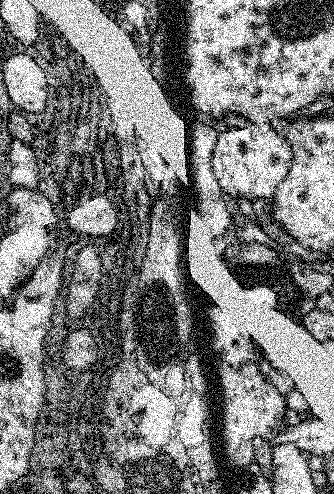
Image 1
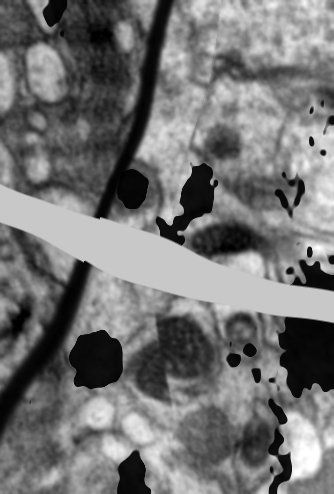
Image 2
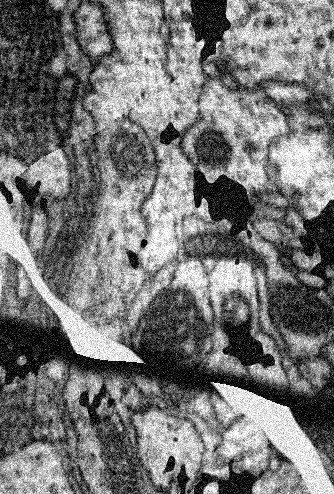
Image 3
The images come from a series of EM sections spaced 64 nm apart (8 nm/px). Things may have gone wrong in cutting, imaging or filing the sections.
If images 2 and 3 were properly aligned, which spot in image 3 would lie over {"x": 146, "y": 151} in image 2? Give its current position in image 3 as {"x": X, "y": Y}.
{"x": 147, "y": 117}

